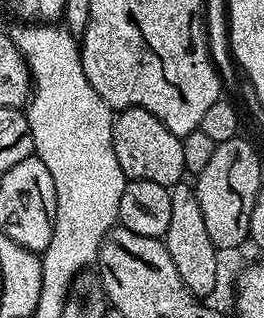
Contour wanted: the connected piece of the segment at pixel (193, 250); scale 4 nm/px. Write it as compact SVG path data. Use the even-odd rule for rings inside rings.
M182 181L172 187L171 222L167 224L167 233L163 242L167 253L171 253L171 261L175 261L175 270L183 279L183 285L198 299L208 300L208 295L217 287L217 255L219 248L211 241L207 233L207 225L203 222L203 211L199 209L199 197L188 182Z

